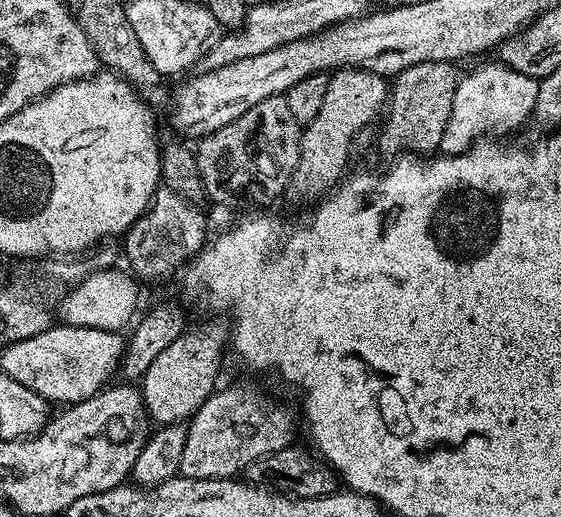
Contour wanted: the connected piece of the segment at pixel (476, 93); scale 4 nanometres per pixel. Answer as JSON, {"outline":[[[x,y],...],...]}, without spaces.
{"outline":[[[503,62],[496,64],[480,64],[473,72],[464,72],[460,81],[456,83],[454,94],[454,106],[450,106],[450,122],[446,122],[446,130],[442,130],[442,142],[439,151],[449,156],[457,156],[472,147],[477,140],[487,137],[489,134],[500,134],[507,128],[516,128],[525,119],[529,119],[534,110],[534,102],[538,102],[538,86],[540,80],[534,76],[518,74],[518,70],[508,67]]]}

